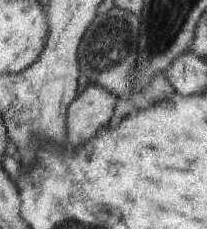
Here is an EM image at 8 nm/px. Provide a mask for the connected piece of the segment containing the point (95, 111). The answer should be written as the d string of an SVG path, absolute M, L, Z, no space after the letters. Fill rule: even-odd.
M99 84L90 85L79 95L75 104L71 104L69 112L69 132L73 148L81 148L85 142L93 140L101 132L101 128L111 122L119 97Z

